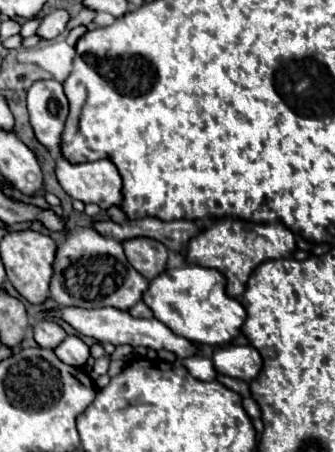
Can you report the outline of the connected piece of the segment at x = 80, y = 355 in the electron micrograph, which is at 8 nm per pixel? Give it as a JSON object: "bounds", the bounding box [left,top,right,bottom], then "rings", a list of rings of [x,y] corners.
{"bounds":[54,335,90,367],"rings":[[[74,335],[66,337],[54,351],[60,361],[72,367],[82,367],[90,359],[90,347],[80,337],[74,337]]]}

